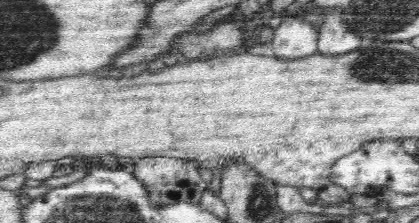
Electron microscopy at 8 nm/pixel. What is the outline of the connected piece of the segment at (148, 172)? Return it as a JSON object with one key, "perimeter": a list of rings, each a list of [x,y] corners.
{"perimeter":[[[147,157],[135,160],[130,166],[133,174],[150,193],[160,193],[160,197],[178,197],[177,200],[199,204],[201,195],[209,187],[197,172],[197,164],[190,160],[174,160],[173,157]]]}

